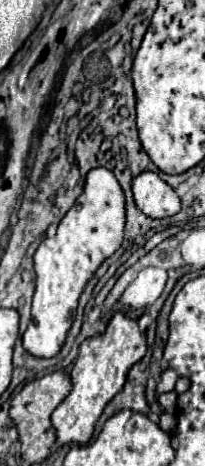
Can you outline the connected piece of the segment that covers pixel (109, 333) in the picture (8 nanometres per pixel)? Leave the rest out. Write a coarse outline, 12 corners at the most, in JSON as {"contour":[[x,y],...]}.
{"contour":[[116,311],[80,345],[72,391],[54,409],[56,445],[88,443],[104,407],[146,355]]}

